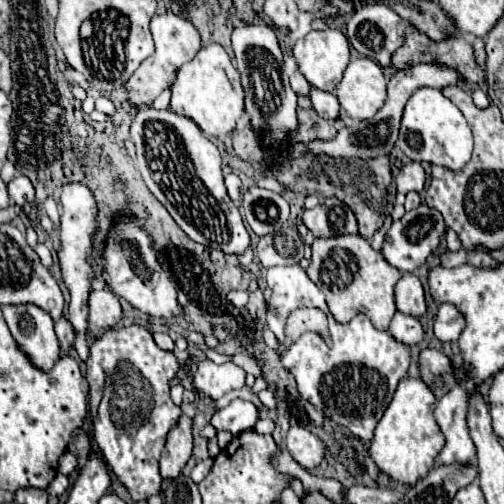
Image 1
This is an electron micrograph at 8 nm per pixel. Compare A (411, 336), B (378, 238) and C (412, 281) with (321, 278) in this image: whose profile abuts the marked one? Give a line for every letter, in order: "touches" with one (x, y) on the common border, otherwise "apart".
A: touches (391, 320)
B: touches (372, 247)
C: touches (394, 292)

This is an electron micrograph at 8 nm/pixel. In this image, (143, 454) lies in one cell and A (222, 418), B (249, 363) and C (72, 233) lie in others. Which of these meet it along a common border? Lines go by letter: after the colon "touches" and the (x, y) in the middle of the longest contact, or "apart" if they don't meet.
A: apart
B: apart
C: touches (88, 353)

